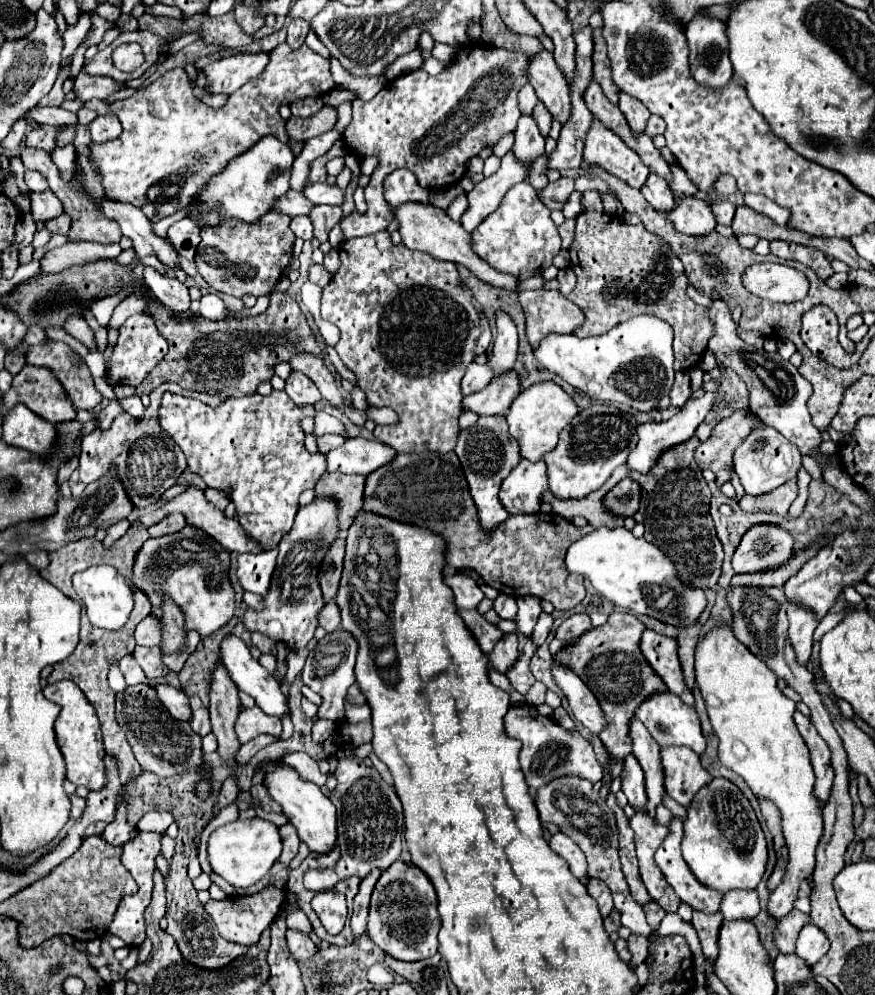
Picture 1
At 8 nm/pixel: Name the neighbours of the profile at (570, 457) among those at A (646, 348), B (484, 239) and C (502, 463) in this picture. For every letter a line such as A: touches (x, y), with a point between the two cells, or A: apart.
A: touches (609, 403)
B: apart
C: apart

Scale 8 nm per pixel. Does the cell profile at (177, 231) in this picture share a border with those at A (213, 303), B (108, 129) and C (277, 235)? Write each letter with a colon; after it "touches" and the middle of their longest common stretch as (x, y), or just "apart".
A: apart
B: apart
C: touches (198, 244)

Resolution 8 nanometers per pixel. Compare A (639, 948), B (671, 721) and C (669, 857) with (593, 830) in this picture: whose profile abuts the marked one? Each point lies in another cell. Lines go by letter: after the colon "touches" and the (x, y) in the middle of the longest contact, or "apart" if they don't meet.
A: touches (640, 934)
B: apart
C: apart

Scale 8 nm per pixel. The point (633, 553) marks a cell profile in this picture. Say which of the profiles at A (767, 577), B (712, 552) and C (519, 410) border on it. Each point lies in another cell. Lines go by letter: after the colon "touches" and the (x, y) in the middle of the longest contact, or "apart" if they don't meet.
A: apart
B: touches (680, 580)
C: apart

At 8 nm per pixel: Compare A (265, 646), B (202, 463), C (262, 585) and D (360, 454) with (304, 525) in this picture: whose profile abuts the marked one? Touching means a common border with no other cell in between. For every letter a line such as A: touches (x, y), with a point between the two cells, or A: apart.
A: touches (266, 636)
B: touches (290, 529)
C: touches (272, 571)
D: apart

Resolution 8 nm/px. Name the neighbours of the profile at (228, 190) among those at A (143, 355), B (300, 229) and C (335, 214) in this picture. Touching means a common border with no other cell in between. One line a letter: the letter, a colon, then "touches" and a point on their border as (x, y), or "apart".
A: apart
B: apart
C: apart

